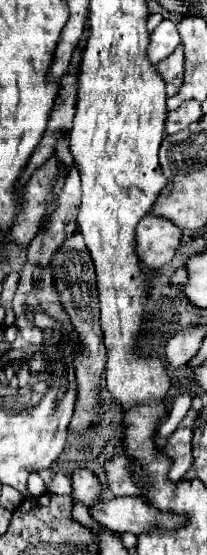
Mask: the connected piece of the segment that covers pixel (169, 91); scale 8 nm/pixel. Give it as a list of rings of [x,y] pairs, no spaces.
[[[178,45],[172,55],[168,55],[164,61],[156,65],[156,71],[162,75],[166,83],[166,97],[172,97],[180,85],[182,85],[182,75],[184,75],[184,47]]]

